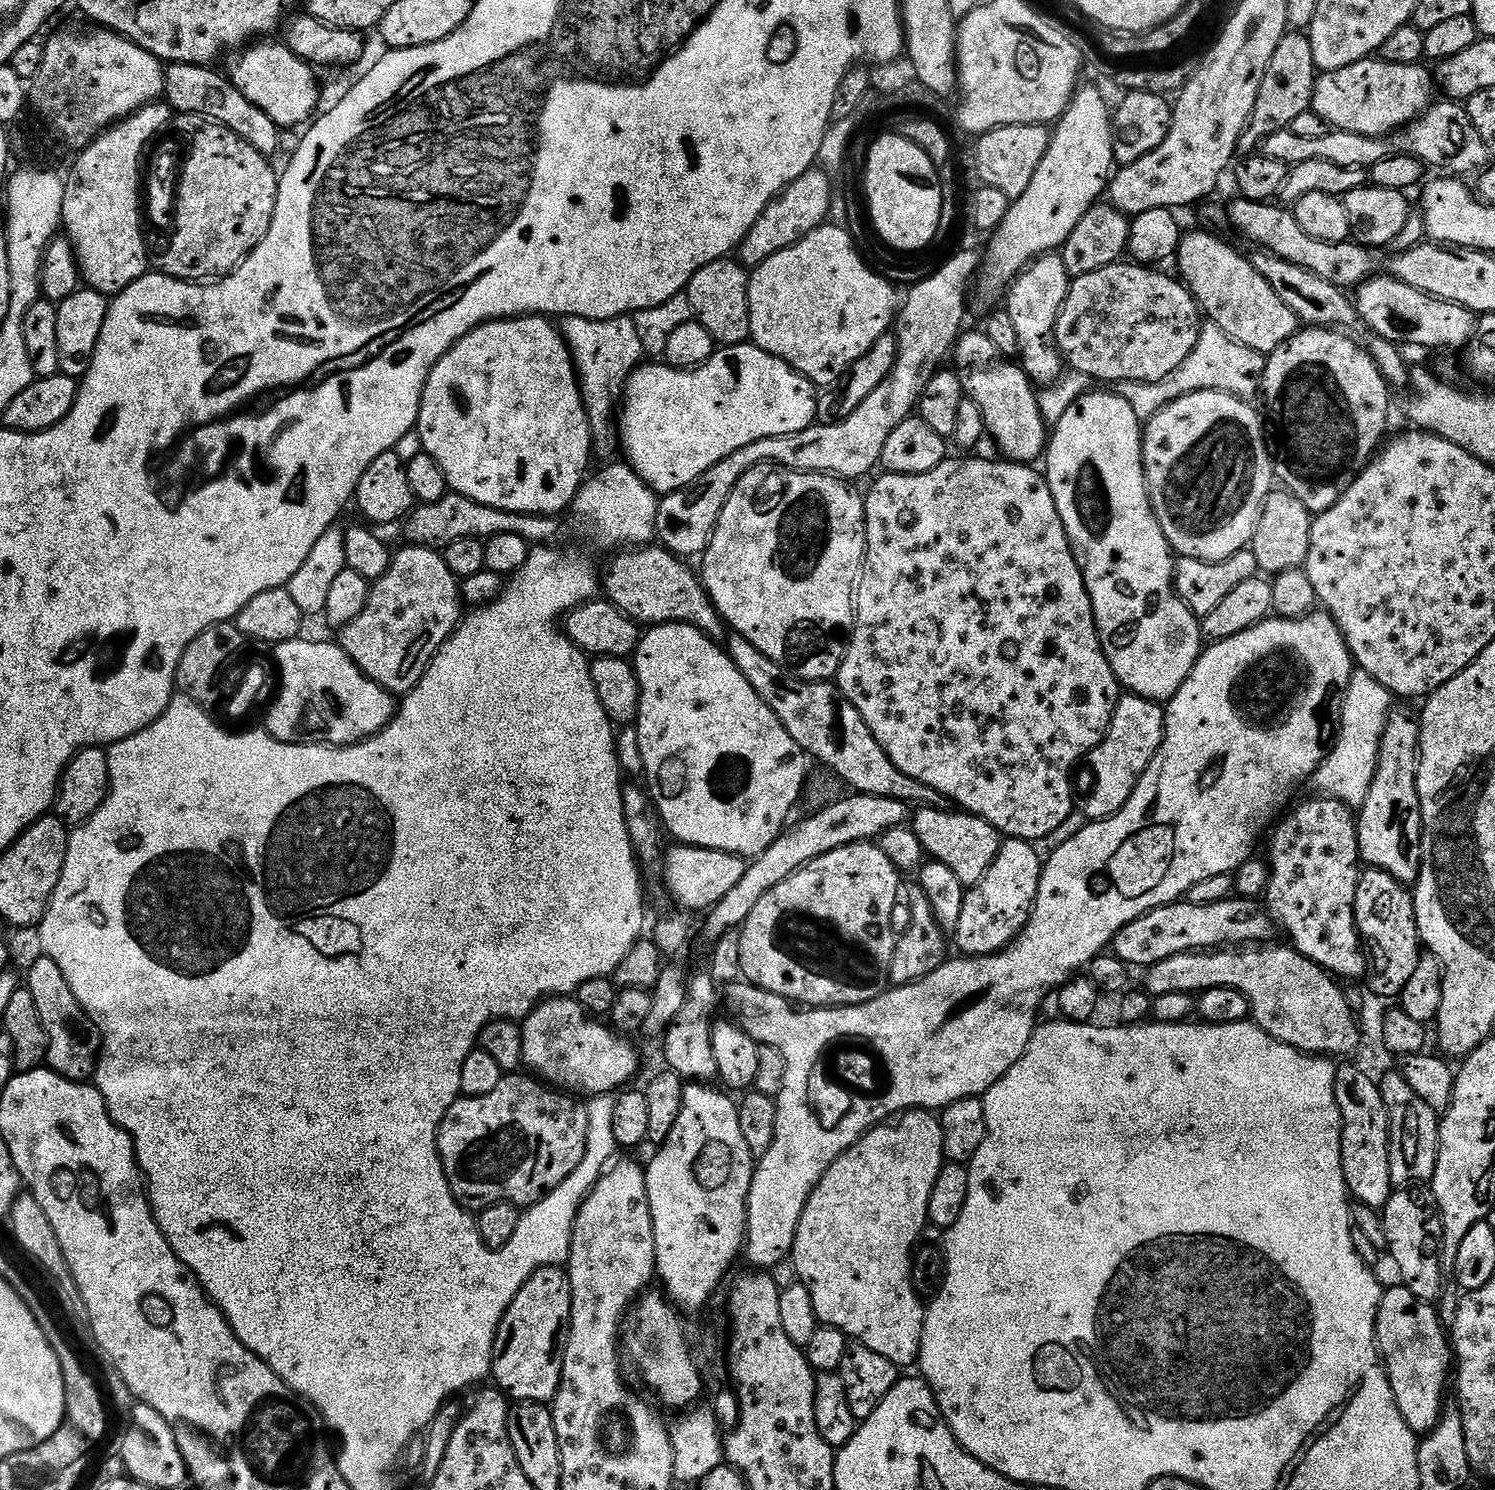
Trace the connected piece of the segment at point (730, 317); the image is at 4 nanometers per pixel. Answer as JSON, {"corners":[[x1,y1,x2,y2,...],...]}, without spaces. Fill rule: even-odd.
{"corners":[[725,258,702,266,694,278,690,278,686,293,690,310,696,323,706,326,717,345,743,344,752,335,750,330,750,294,748,278,750,272,736,258]]}

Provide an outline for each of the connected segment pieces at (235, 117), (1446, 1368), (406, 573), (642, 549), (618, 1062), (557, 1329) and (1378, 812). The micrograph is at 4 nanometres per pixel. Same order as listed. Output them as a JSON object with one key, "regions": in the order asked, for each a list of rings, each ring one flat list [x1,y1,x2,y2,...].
{"regions":[[[168,64,164,70,164,94,166,101,173,113,184,116,205,116,205,121,220,124,228,128,238,138,250,142,254,150,269,158,275,157,280,152,281,129,266,114,266,110,258,110,242,90,238,90,230,83,227,75,219,76,215,67,202,64]],[[1395,1286,1383,1293,1376,1311,1376,1347,1381,1357,1386,1358,1386,1371,1390,1390,1394,1390,1394,1402,1398,1402,1398,1410,1402,1418,1406,1418,1406,1426,1417,1434,1427,1434,1440,1421,1440,1413,1446,1407,1444,1387,1450,1384,1450,1365,1454,1360,1454,1352,1450,1347,1450,1336,1440,1325,1442,1316,1432,1309,1433,1305,1426,1300,1419,1300,1410,1290,1403,1286]],[[404,546,401,552,397,551,395,555,393,555,386,574,371,585,368,604,362,610,362,614,339,629,340,637,338,637,338,643,340,647,344,649,346,655,358,666,358,670,362,670,362,674,366,674,374,682,378,682,378,686,382,686,385,690,393,694,407,694,420,685,424,671,432,665,432,659,436,657,436,651,450,639,452,633,455,632,462,623,462,615,460,616,460,608,462,609,460,586,461,581,452,573,450,566,446,566,443,555,441,555,437,549]],[[632,546,616,554,608,568,606,596,618,610,641,626,692,624,717,642,725,639,726,625,708,599,703,579,697,573,695,576,675,552,663,546]],[[558,996,541,1000,539,1006,522,1021,520,1033,527,1071,535,1074,543,1083,557,1090,567,1090,577,1098,604,1096,612,1091,615,1093,623,1089,627,1085,624,1083,640,1068,640,1056,635,1046,628,1041,631,1039,625,1038,607,1023,593,1018,575,998]],[[563,1267,539,1268,510,1302,492,1347,491,1379,509,1401,548,1404,555,1400,571,1321,572,1287,567,1271]],[[1393,711,1380,738,1376,777,1366,794,1366,802,1358,810,1356,833,1360,858,1368,868,1390,874,1398,883,1415,885,1420,873,1420,833,1422,814,1416,785,1416,761,1420,721,1408,712]]]}

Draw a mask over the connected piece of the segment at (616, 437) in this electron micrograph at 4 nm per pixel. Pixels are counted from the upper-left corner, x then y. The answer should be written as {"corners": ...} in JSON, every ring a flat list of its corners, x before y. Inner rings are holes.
{"corners":[[631,315,627,316,615,316,609,320,587,320,586,318,578,318,577,316,566,316,559,321,558,324,560,333,564,335,565,340,568,341,568,347,572,349,572,361,576,363,576,370,578,373,578,379,586,389,586,403,588,405,588,411,592,417,592,439,594,441,594,456,597,461,602,460,601,462,608,462,613,459,612,456,615,452,618,452,618,449,621,447,622,441,620,439,620,434,617,428,617,425,614,423,614,416,612,420,612,411,617,411,618,408,618,397,621,395,622,389,627,385,628,380,632,377,633,372,640,367,642,361,645,359,646,353,645,348,642,344,642,338,638,336,637,327]]}

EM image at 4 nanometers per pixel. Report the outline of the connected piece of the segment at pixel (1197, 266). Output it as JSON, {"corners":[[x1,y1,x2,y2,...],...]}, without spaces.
{"corners":[[1185,231,1181,235,1180,248,1176,252,1174,260,1175,263,1180,263,1179,279,1195,296,1201,313,1211,323,1217,324,1223,332,1230,334,1230,338,1242,342,1242,346,1250,346,1250,350,1271,354,1276,348,1281,348,1298,331,1298,321,1290,310,1290,306,1286,306,1286,302,1282,302,1282,298,1278,298,1278,294,1274,294,1270,282,1266,282,1266,278,1262,278,1262,274,1256,269,1256,265,1251,259,1247,260,1218,237,1210,236,1212,234,1209,231,1195,231]]}

